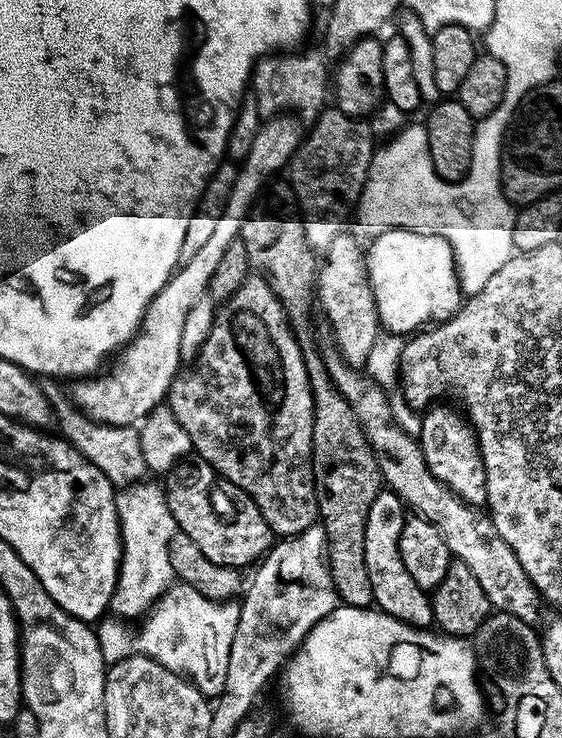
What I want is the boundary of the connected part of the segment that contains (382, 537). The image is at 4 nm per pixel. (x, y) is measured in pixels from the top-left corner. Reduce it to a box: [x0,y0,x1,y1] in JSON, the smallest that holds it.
[366,490,434,629]

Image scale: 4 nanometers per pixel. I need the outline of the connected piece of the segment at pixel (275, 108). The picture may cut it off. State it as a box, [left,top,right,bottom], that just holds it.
[250,50,330,122]

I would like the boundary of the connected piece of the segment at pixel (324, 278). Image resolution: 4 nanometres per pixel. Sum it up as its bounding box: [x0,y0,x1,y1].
[315,231,382,369]

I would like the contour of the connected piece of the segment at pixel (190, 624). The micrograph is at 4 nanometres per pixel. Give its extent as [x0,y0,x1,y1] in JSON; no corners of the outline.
[95,582,239,698]

